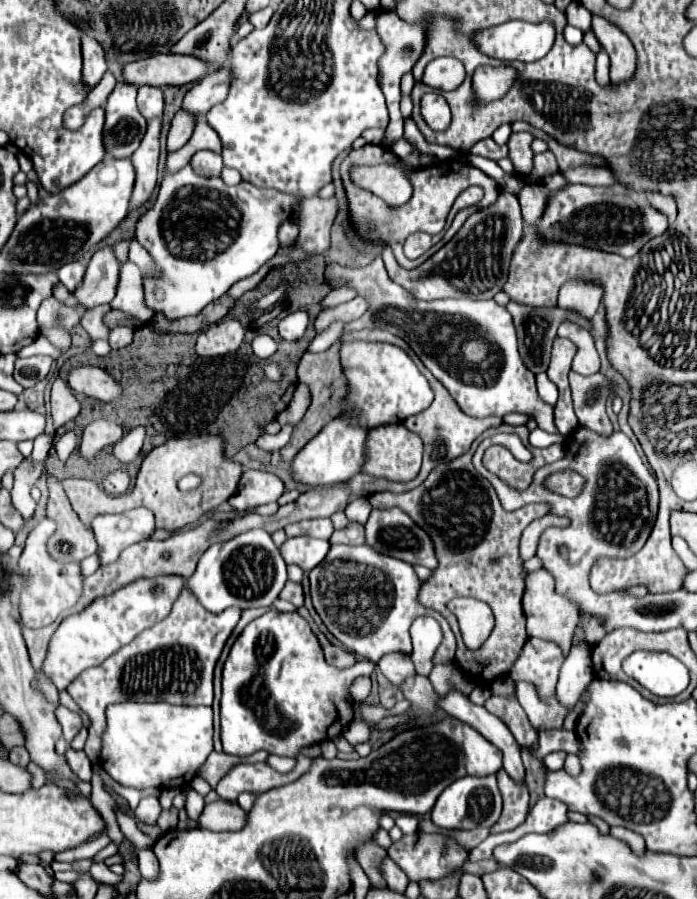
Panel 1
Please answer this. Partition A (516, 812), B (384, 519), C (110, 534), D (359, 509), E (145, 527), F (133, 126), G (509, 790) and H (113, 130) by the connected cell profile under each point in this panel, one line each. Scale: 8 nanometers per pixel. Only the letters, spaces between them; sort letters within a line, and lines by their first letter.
A G
B
C E
D
F H

